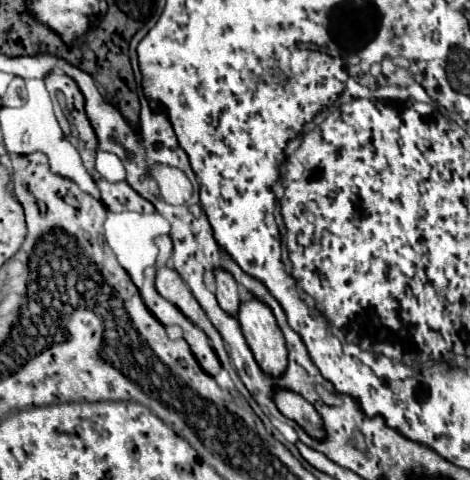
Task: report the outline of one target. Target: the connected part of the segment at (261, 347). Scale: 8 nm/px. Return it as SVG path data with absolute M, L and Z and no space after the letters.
M251 299L241 303L237 319L259 367L273 379L281 377L287 369L287 349L271 309L267 309L261 301Z

